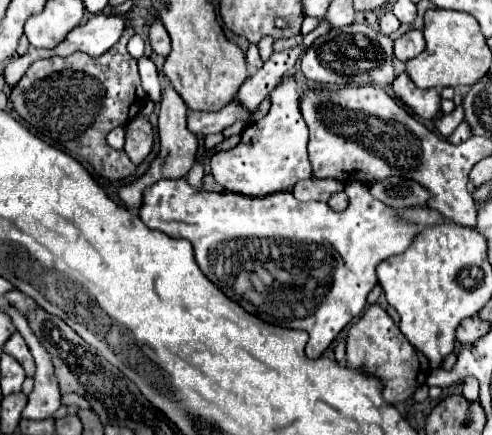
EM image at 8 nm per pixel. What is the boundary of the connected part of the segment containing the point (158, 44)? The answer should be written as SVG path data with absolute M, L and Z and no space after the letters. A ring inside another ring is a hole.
M154 20L150 24L148 38L150 38L150 44L152 44L152 48L154 48L156 54L160 54L160 56L168 56L170 54L170 36L168 36L168 32L162 26L160 20Z

